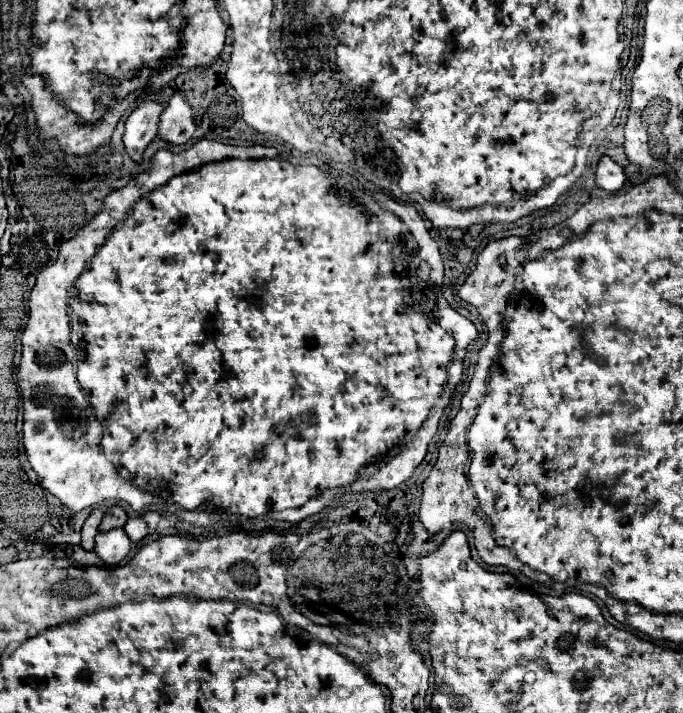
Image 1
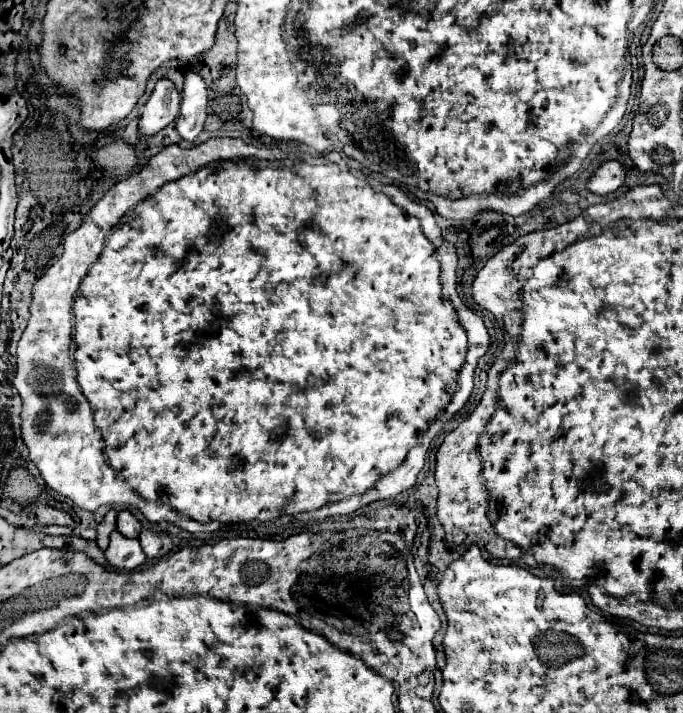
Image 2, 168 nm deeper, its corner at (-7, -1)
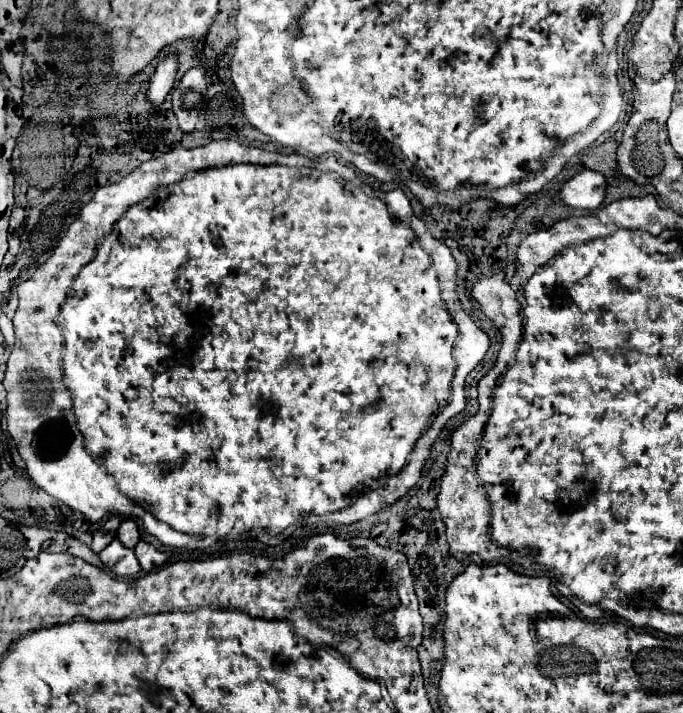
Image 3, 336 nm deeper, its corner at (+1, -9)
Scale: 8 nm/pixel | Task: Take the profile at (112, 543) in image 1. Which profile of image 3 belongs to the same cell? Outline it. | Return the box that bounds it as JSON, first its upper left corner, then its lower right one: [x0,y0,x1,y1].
[99,538,141,576]

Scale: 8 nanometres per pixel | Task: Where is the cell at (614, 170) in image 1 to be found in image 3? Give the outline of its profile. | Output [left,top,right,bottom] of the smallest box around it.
[559,170,605,210]

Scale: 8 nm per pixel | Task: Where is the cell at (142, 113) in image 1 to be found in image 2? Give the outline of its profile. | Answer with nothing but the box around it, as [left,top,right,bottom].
[139,78,181,138]

